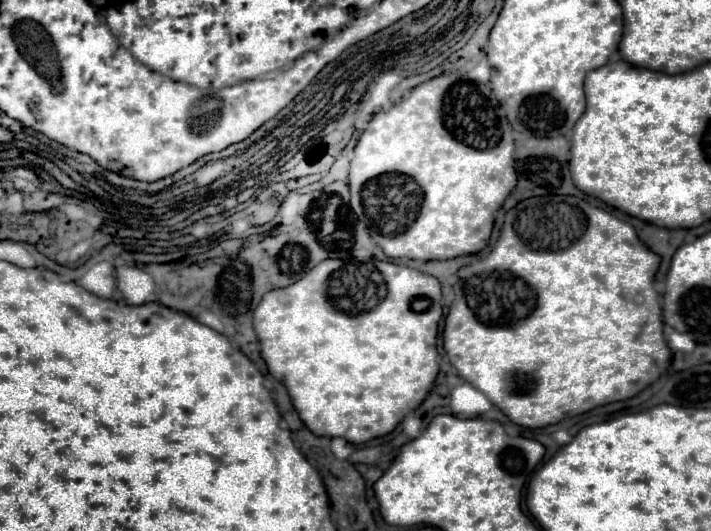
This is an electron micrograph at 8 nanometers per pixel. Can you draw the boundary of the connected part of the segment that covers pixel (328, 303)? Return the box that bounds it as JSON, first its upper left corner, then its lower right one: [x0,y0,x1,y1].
[254,260,442,444]

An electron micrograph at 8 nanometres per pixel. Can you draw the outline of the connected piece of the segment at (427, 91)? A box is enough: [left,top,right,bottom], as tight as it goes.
[348,72,516,260]

